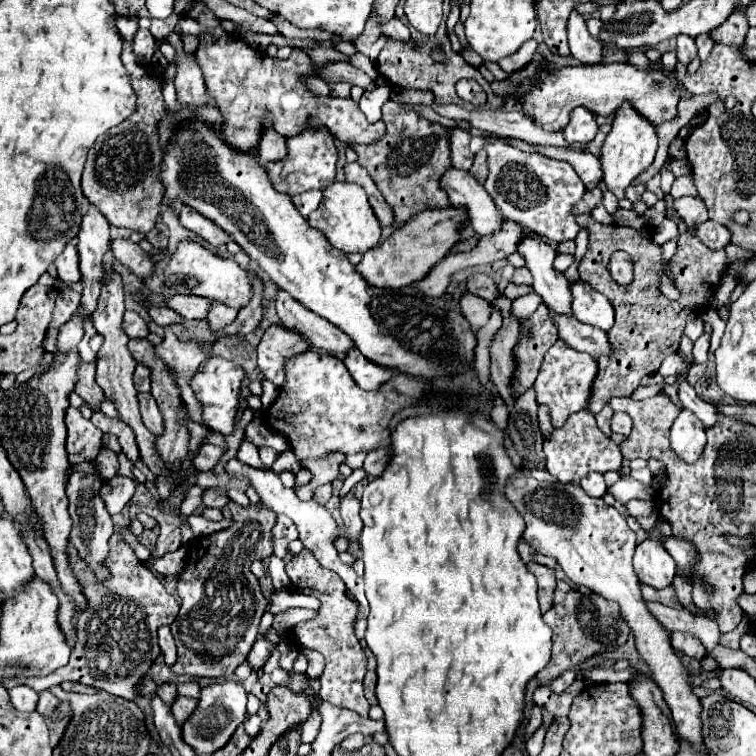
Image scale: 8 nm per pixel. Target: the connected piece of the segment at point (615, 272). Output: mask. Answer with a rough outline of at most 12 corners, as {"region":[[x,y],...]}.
{"region":[[624,251],[610,255],[608,273],[620,287],[632,281],[632,261]]}

